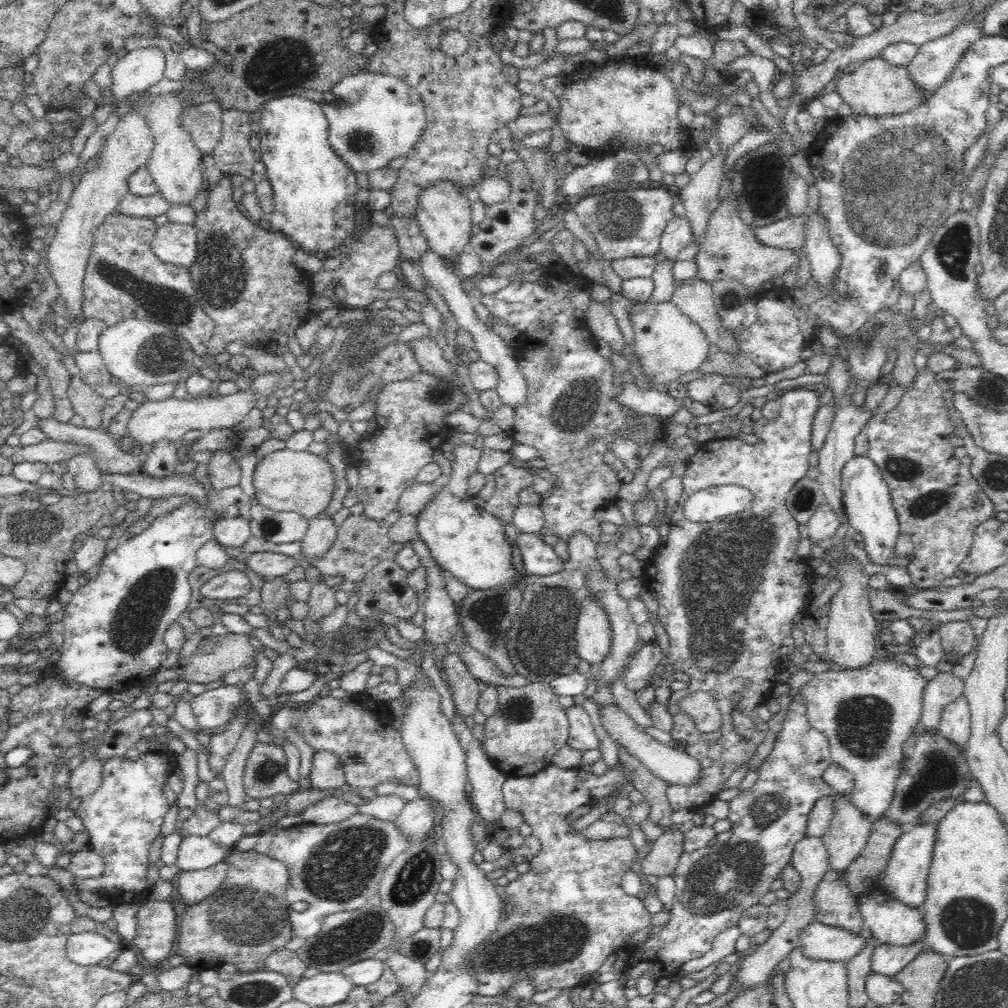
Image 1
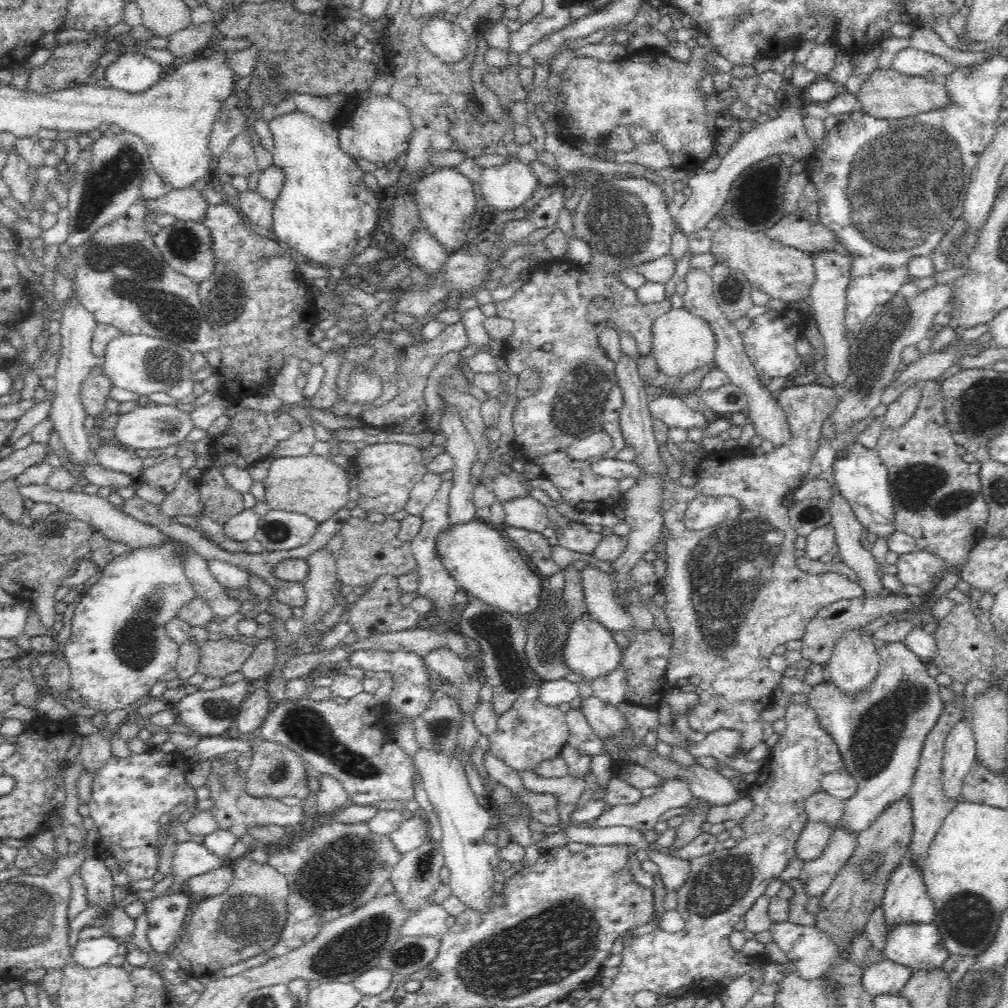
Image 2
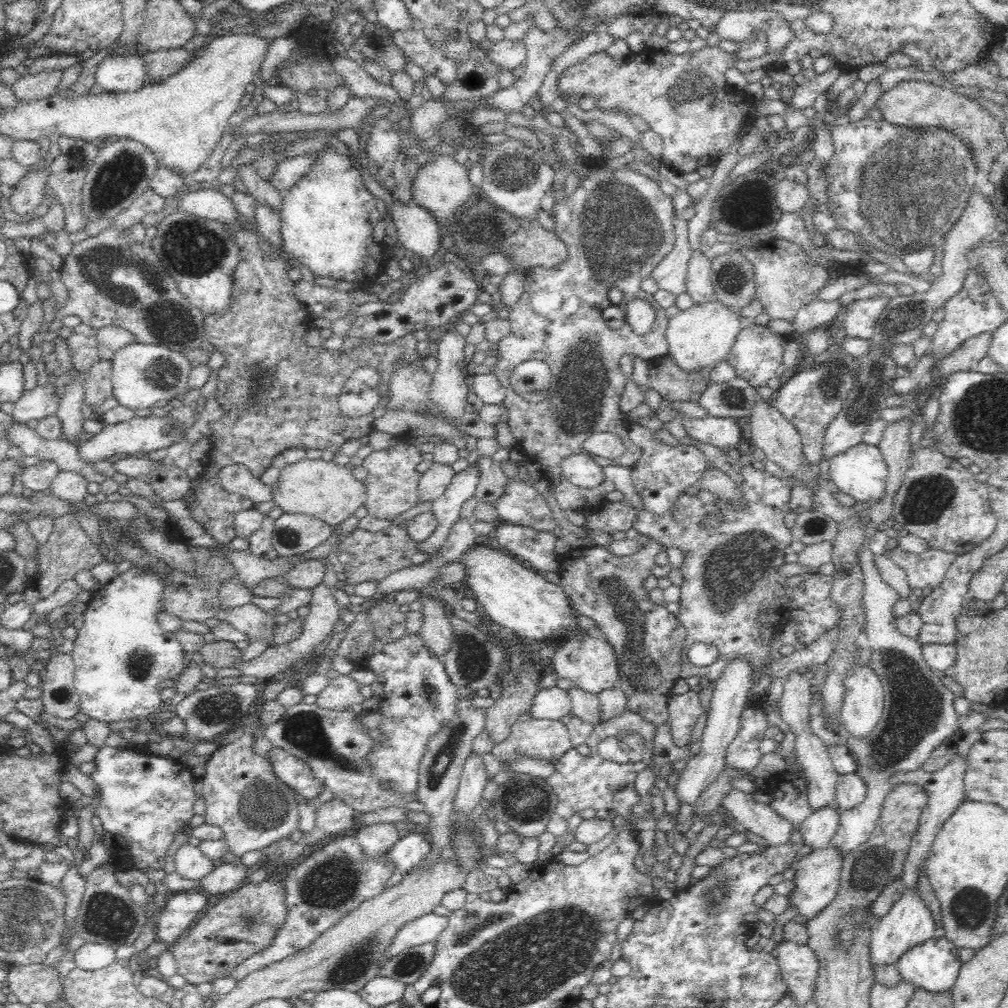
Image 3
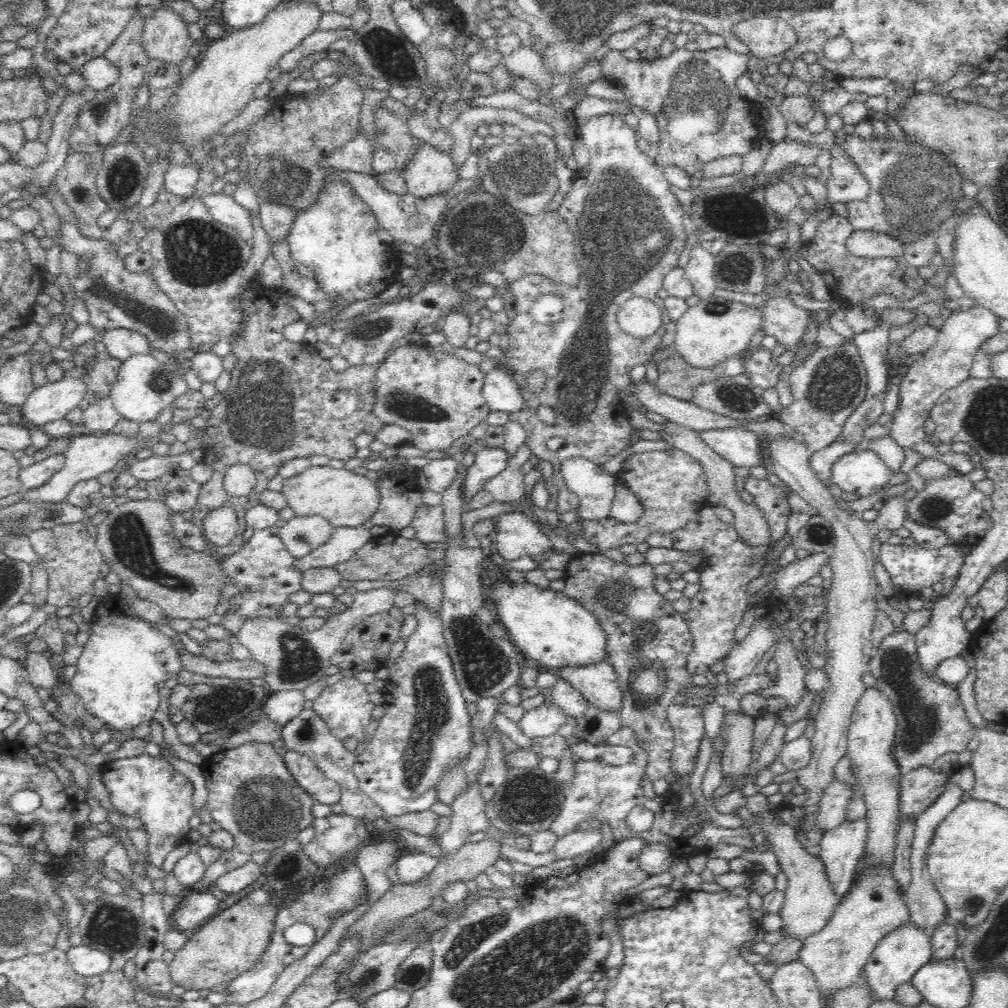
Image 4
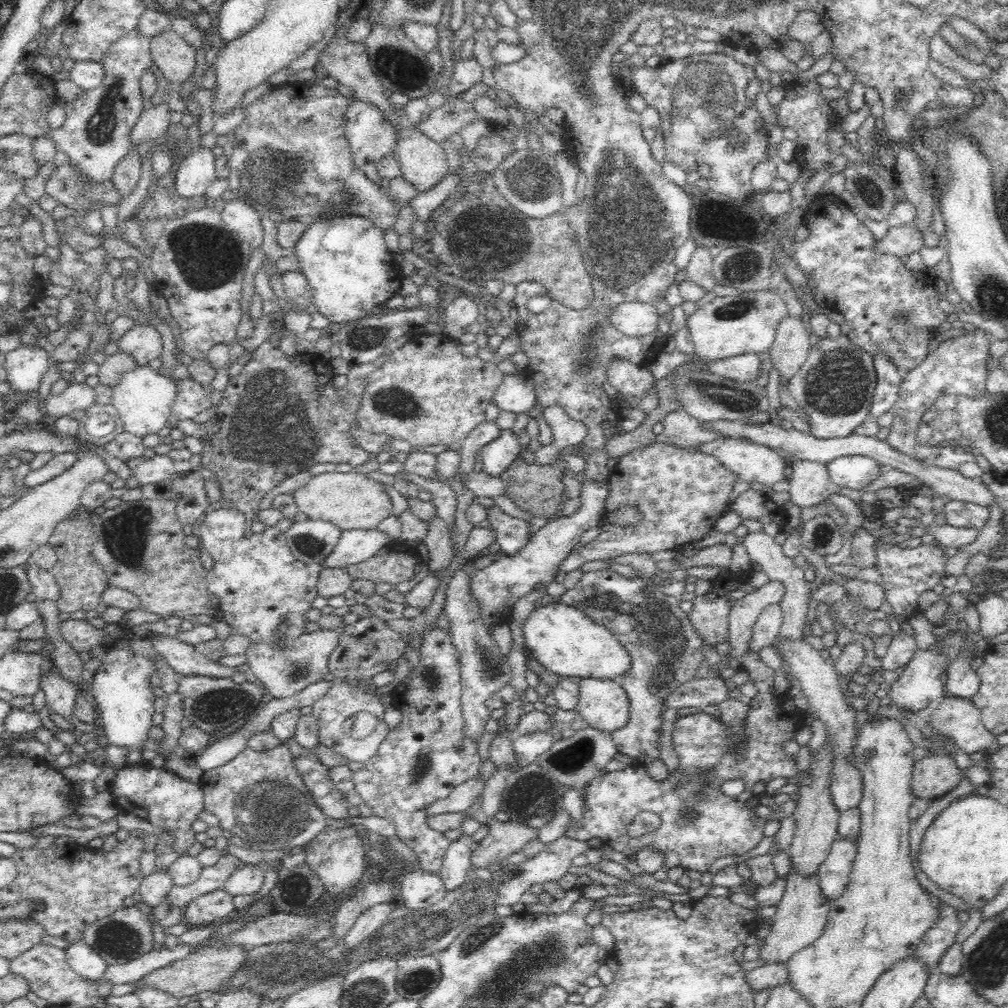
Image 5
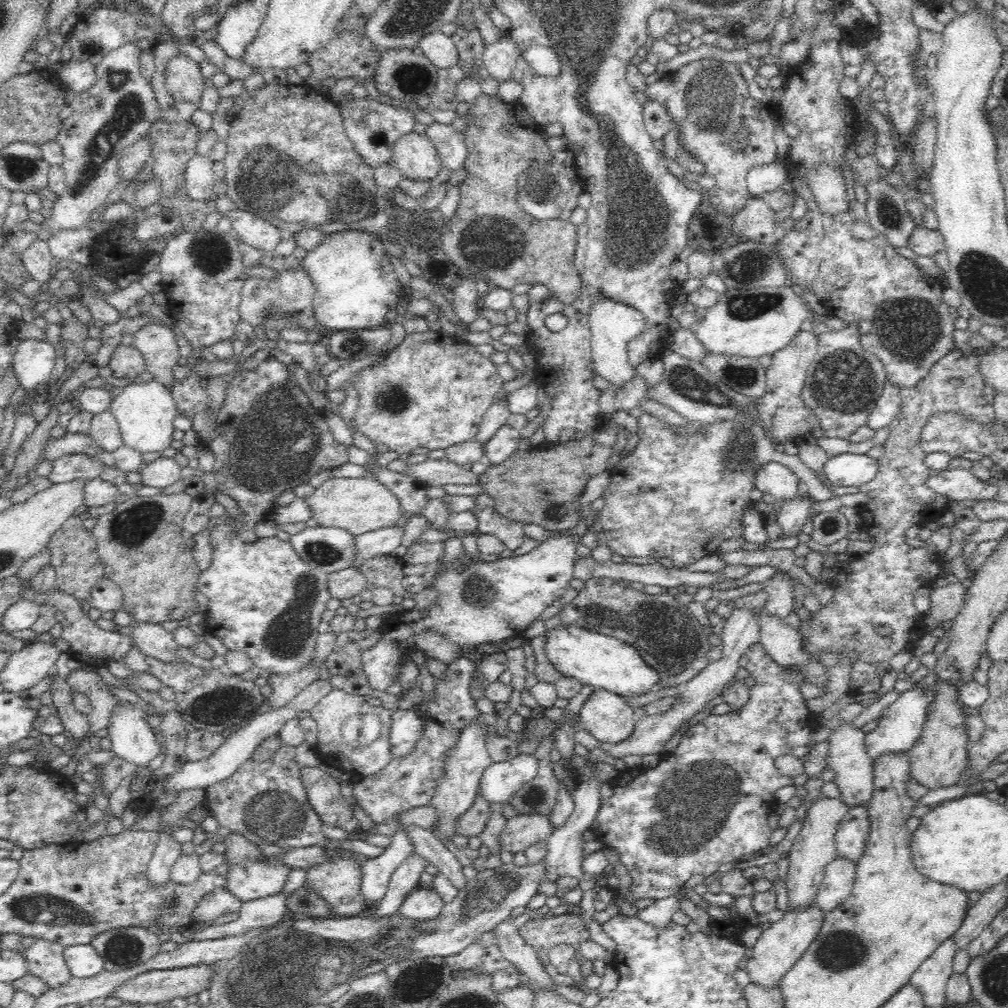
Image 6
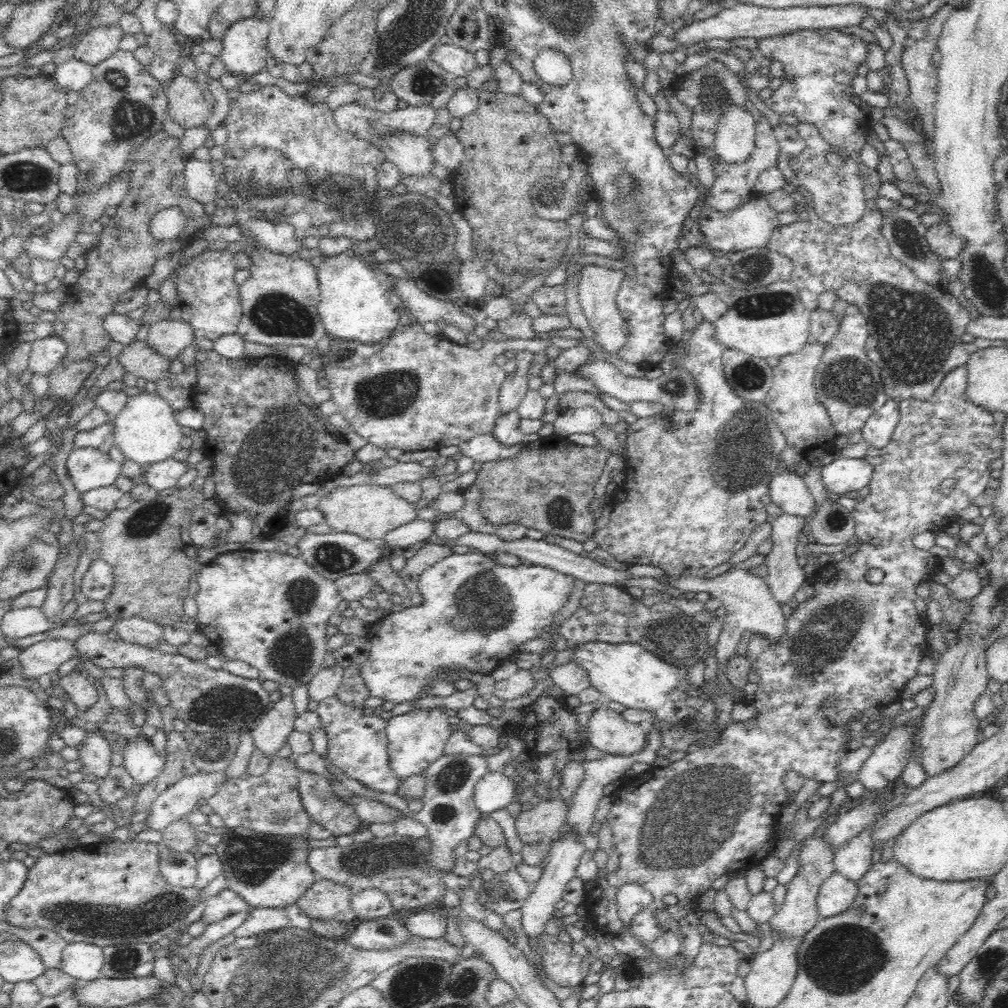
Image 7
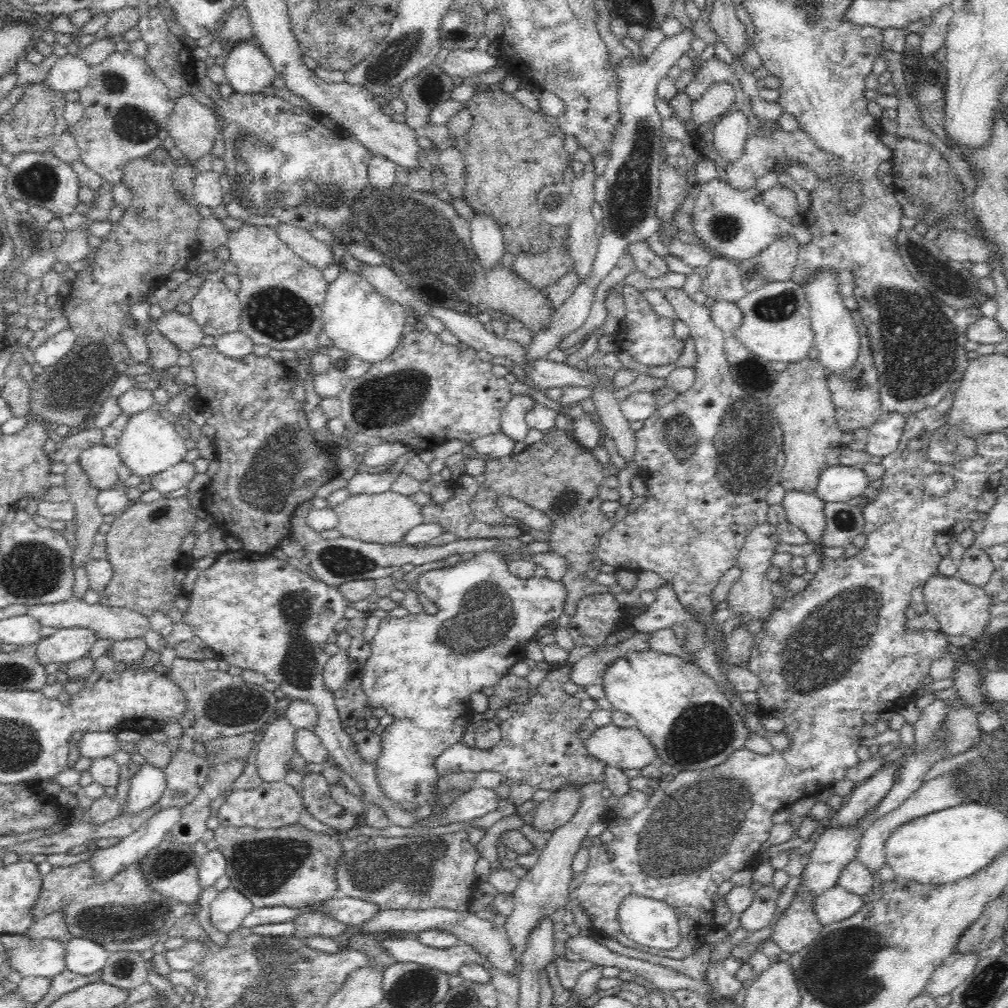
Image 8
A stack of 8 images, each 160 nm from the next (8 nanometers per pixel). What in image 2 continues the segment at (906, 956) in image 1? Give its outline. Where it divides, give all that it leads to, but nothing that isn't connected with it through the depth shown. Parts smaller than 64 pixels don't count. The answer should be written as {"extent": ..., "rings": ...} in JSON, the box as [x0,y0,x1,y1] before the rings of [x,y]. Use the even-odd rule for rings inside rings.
{"extent":[863,956,912,1000],"rings":[[[884,956],[877,965],[865,969],[863,987],[872,1000],[882,995],[902,995],[912,973],[910,968],[893,963]]]}

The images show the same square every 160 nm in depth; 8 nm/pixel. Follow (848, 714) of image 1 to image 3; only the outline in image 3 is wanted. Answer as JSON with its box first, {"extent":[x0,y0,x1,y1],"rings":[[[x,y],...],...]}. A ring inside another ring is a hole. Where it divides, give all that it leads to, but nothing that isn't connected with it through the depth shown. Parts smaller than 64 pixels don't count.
{"extent":[828,547,965,860],"rings":[[[869,547],[861,552],[861,567],[866,581],[865,633],[871,648],[869,664],[881,680],[885,694],[885,712],[877,727],[861,741],[850,737],[843,724],[837,730],[837,735],[847,740],[849,752],[853,754],[862,770],[860,777],[868,787],[865,802],[858,808],[842,813],[837,832],[830,840],[828,848],[837,850],[843,860],[854,850],[862,847],[862,844],[866,844],[872,835],[880,819],[884,802],[893,790],[889,779],[898,772],[920,769],[938,747],[957,744],[958,740],[965,736],[954,709],[956,696],[929,669],[922,654],[923,648],[917,639],[905,637],[897,629],[892,609],[900,595],[881,578],[874,566],[874,554]]]}

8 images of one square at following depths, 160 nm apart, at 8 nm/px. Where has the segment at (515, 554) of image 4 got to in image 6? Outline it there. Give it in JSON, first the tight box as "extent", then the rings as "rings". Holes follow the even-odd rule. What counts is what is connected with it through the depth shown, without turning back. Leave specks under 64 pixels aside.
{"extent":[472,493,524,553],"rings":[[[486,493],[474,494],[472,513],[477,520],[477,534],[490,535],[501,540],[507,550],[512,553],[522,546],[524,525],[504,518],[494,512],[492,497]]]}

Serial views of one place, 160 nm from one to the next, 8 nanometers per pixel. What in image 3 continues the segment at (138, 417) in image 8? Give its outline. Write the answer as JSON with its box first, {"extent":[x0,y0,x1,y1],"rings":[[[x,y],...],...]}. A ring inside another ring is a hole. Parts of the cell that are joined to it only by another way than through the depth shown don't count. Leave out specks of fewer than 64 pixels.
{"extent":[112,343,193,410],"rings":[[[136,343],[122,348],[112,362],[113,398],[117,406],[144,410],[184,397],[191,388],[188,385],[193,366],[180,352],[172,352],[158,346]]]}

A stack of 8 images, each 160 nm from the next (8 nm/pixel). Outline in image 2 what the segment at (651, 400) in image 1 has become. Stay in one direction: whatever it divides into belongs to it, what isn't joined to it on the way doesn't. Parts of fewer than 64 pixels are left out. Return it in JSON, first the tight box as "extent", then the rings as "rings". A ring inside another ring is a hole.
{"extent":[649,394,712,431],"rings":[[[664,394],[659,399],[650,401],[649,409],[651,416],[659,418],[670,428],[682,428],[686,431],[697,428],[704,431],[712,422],[704,417],[702,411],[693,411],[686,407],[680,396]]]}

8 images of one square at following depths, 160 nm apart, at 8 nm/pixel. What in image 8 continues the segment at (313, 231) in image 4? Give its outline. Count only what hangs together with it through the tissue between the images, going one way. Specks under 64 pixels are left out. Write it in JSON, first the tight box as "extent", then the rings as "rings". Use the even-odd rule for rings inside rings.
{"extent":[322,267,409,368],"rings":[[[343,267],[338,278],[328,285],[327,290],[326,302],[322,306],[323,332],[328,335],[332,347],[342,350],[347,356],[358,358],[368,368],[372,368],[374,364],[382,364],[384,360],[388,360],[398,350],[403,336],[409,329],[408,320],[406,320],[409,313],[404,307],[382,297],[376,289],[370,286],[370,283],[364,280],[362,275],[358,275],[358,272],[349,271]]]}

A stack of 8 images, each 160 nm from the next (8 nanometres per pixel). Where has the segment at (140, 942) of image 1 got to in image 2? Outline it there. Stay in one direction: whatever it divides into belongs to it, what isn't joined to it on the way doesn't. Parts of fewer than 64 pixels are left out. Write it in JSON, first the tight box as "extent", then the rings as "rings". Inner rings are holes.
{"extent":[145,890,190,955],"rings":[[[186,890],[170,892],[145,904],[145,912],[150,922],[148,942],[156,953],[163,955],[178,942],[190,910],[190,897]]]}

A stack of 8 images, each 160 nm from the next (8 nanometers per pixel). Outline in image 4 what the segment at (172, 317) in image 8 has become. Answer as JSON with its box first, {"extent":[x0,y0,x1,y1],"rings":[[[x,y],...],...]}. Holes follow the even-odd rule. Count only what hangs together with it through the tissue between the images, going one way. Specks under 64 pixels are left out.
{"extent":[99,328,153,362],"rings":[[[126,328],[108,330],[99,339],[106,345],[107,354],[122,362],[134,356],[148,356],[153,350],[146,336]]]}

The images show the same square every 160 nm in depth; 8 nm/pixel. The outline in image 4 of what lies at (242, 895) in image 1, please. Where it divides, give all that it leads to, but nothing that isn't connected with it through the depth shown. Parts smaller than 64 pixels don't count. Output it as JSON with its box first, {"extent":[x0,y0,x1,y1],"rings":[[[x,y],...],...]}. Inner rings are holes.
{"extent":[167,897,277,993],"rings":[[[245,897],[213,917],[191,933],[186,946],[175,952],[173,960],[167,964],[172,984],[182,986],[186,991],[208,990],[222,993],[236,976],[258,962],[270,943],[277,912],[273,901],[265,907],[256,907]]]}

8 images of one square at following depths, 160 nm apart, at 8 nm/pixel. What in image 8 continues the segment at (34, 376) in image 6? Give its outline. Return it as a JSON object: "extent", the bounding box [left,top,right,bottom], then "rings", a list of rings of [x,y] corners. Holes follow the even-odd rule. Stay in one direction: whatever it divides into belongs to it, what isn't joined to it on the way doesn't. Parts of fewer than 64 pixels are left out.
{"extent":[33,329,76,370],"rings":[[[71,329],[64,330],[52,336],[47,342],[38,346],[34,351],[33,359],[44,370],[51,370],[58,362],[71,352],[76,342],[76,334]]]}

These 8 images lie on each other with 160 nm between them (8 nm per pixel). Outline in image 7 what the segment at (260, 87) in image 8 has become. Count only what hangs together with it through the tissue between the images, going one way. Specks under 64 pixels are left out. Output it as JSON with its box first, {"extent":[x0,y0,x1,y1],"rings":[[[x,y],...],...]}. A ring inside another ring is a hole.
{"extent":[220,16,270,82],"rings":[[[254,16],[235,22],[224,35],[220,60],[226,70],[244,82],[245,77],[266,70],[269,56],[267,38],[270,32],[268,21]]]}

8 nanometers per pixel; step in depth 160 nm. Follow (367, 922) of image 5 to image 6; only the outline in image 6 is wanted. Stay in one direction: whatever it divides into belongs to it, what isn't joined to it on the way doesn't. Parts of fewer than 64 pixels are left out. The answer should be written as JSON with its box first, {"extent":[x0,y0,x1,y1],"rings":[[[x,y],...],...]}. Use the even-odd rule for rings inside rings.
{"extent":[367,852,430,919],"rings":[[[412,852],[392,874],[383,899],[375,908],[369,909],[367,914],[374,919],[397,915],[404,899],[420,886],[420,877],[426,872],[428,864],[430,865],[430,862]]]}

